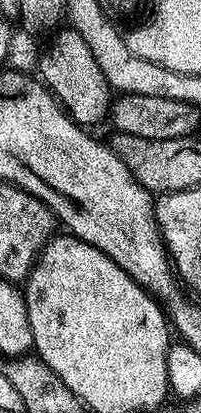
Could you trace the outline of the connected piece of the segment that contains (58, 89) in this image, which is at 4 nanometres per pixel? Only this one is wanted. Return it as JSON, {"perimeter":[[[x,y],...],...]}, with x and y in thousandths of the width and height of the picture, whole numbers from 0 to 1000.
{"perimeter":[[[353,68],[294,70],[189,145],[194,191],[254,218],[264,232],[323,262],[323,271],[398,308],[458,310],[512,283],[542,278],[557,215],[488,160],[483,143],[448,126],[448,111],[408,87]]]}

